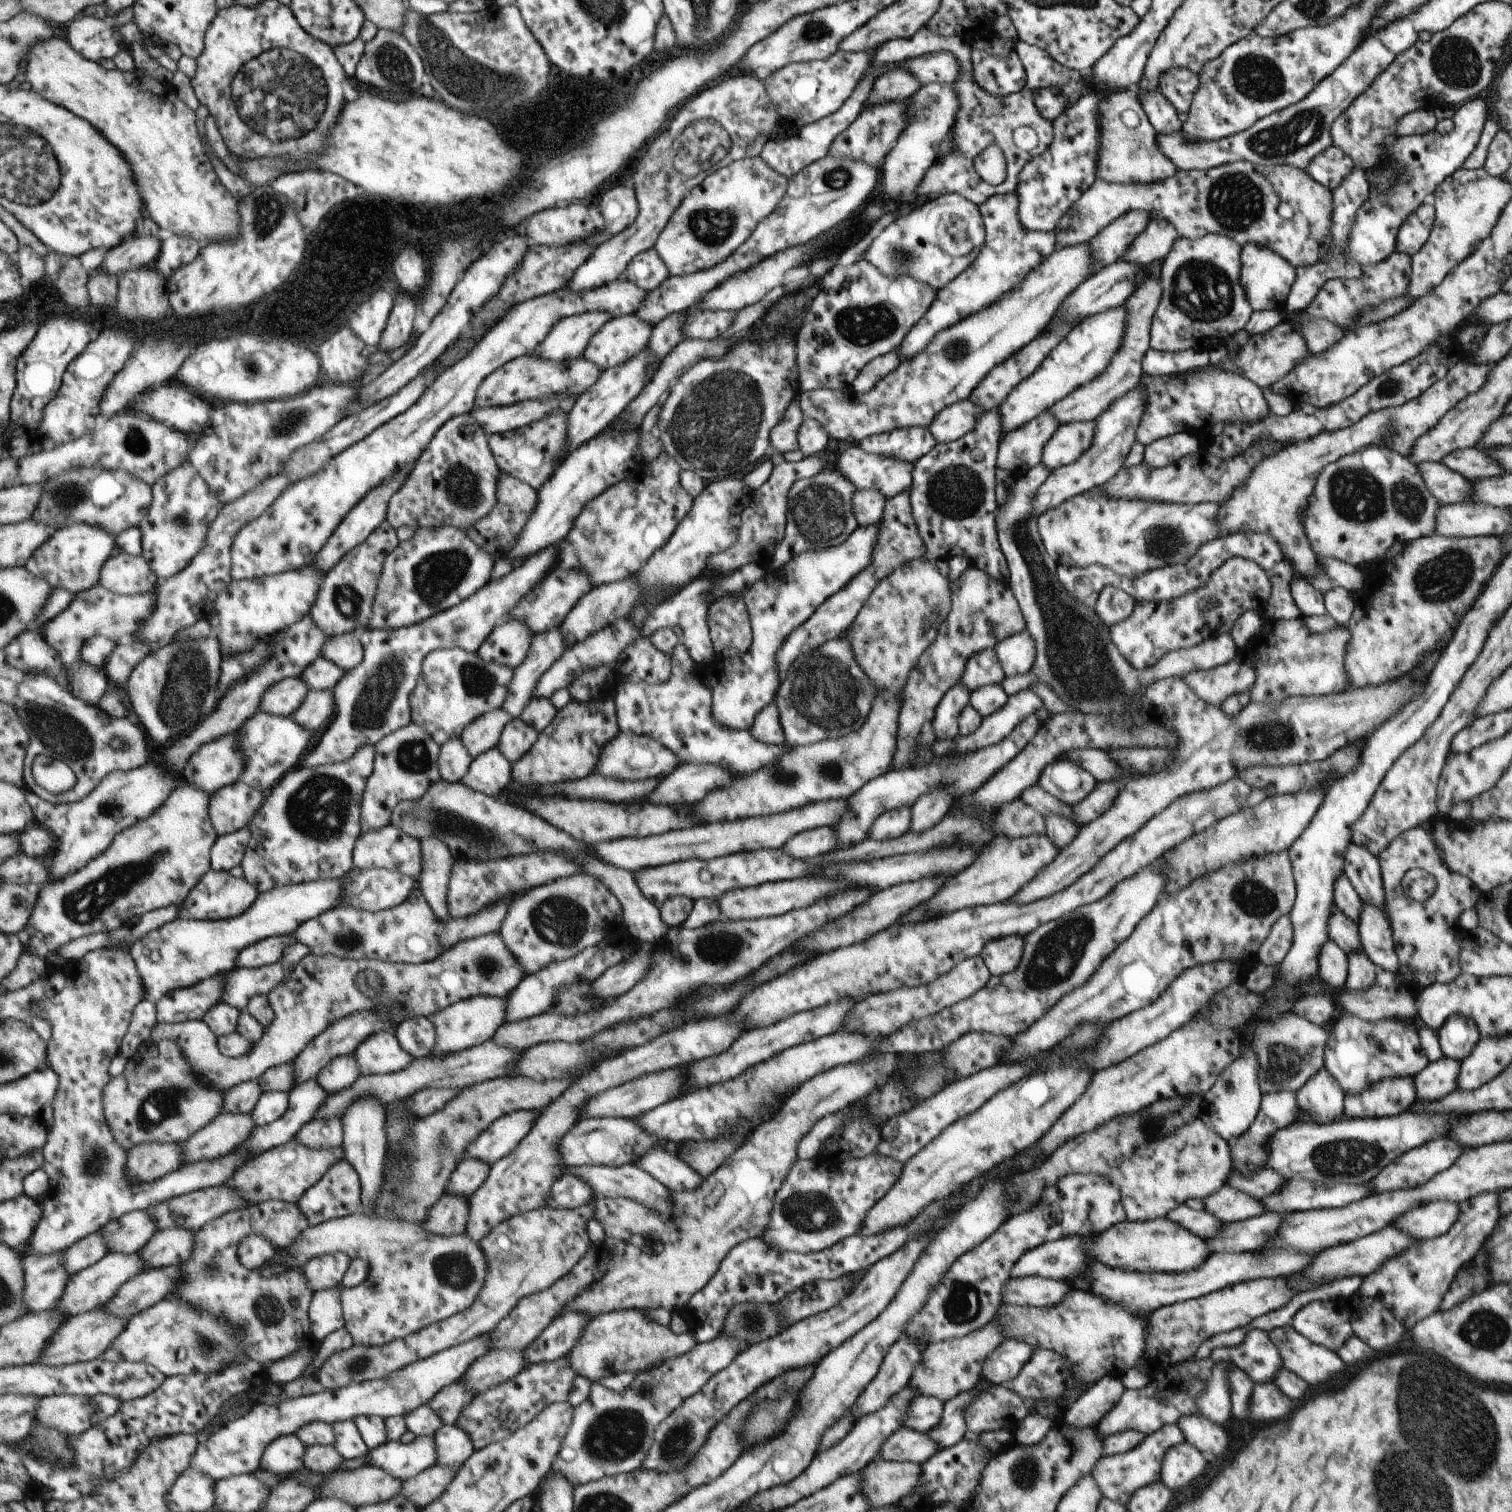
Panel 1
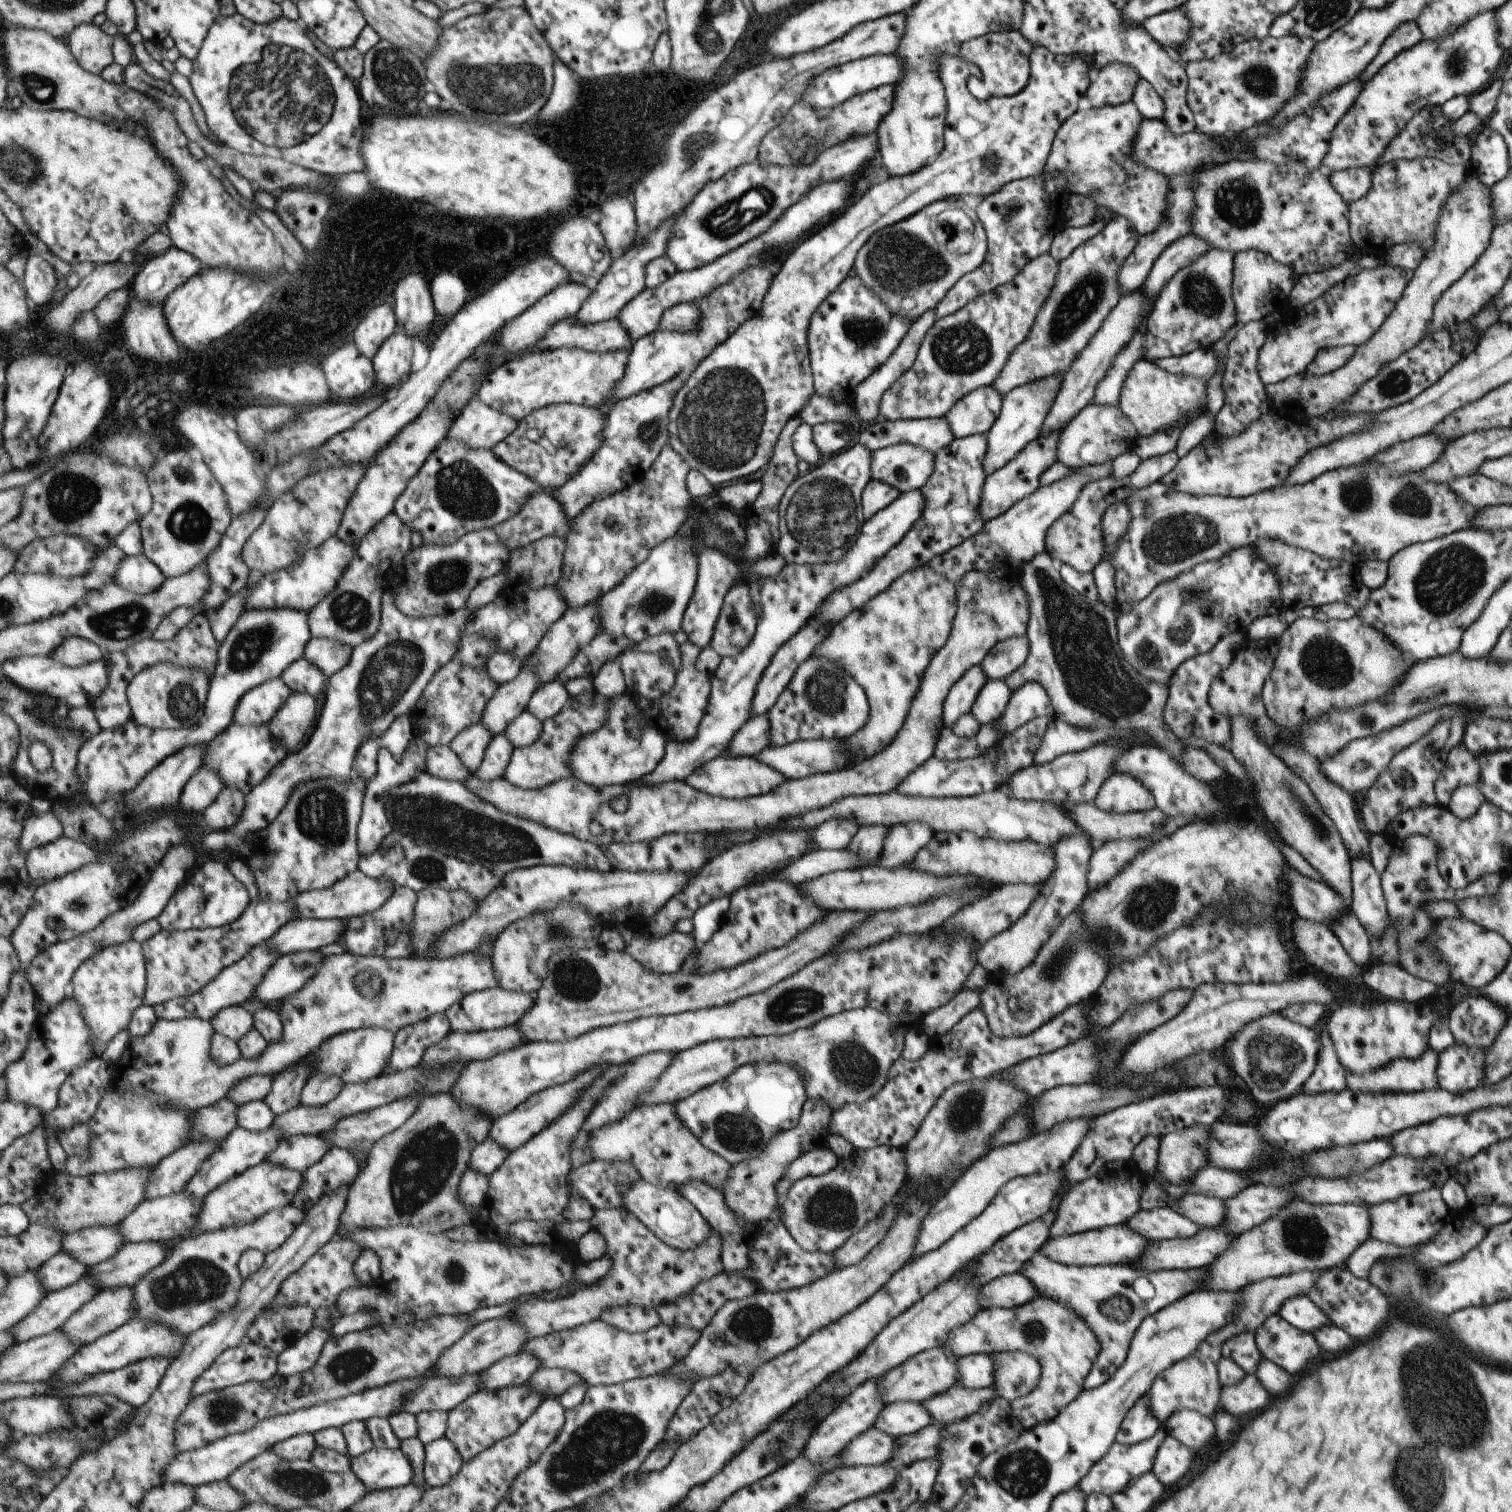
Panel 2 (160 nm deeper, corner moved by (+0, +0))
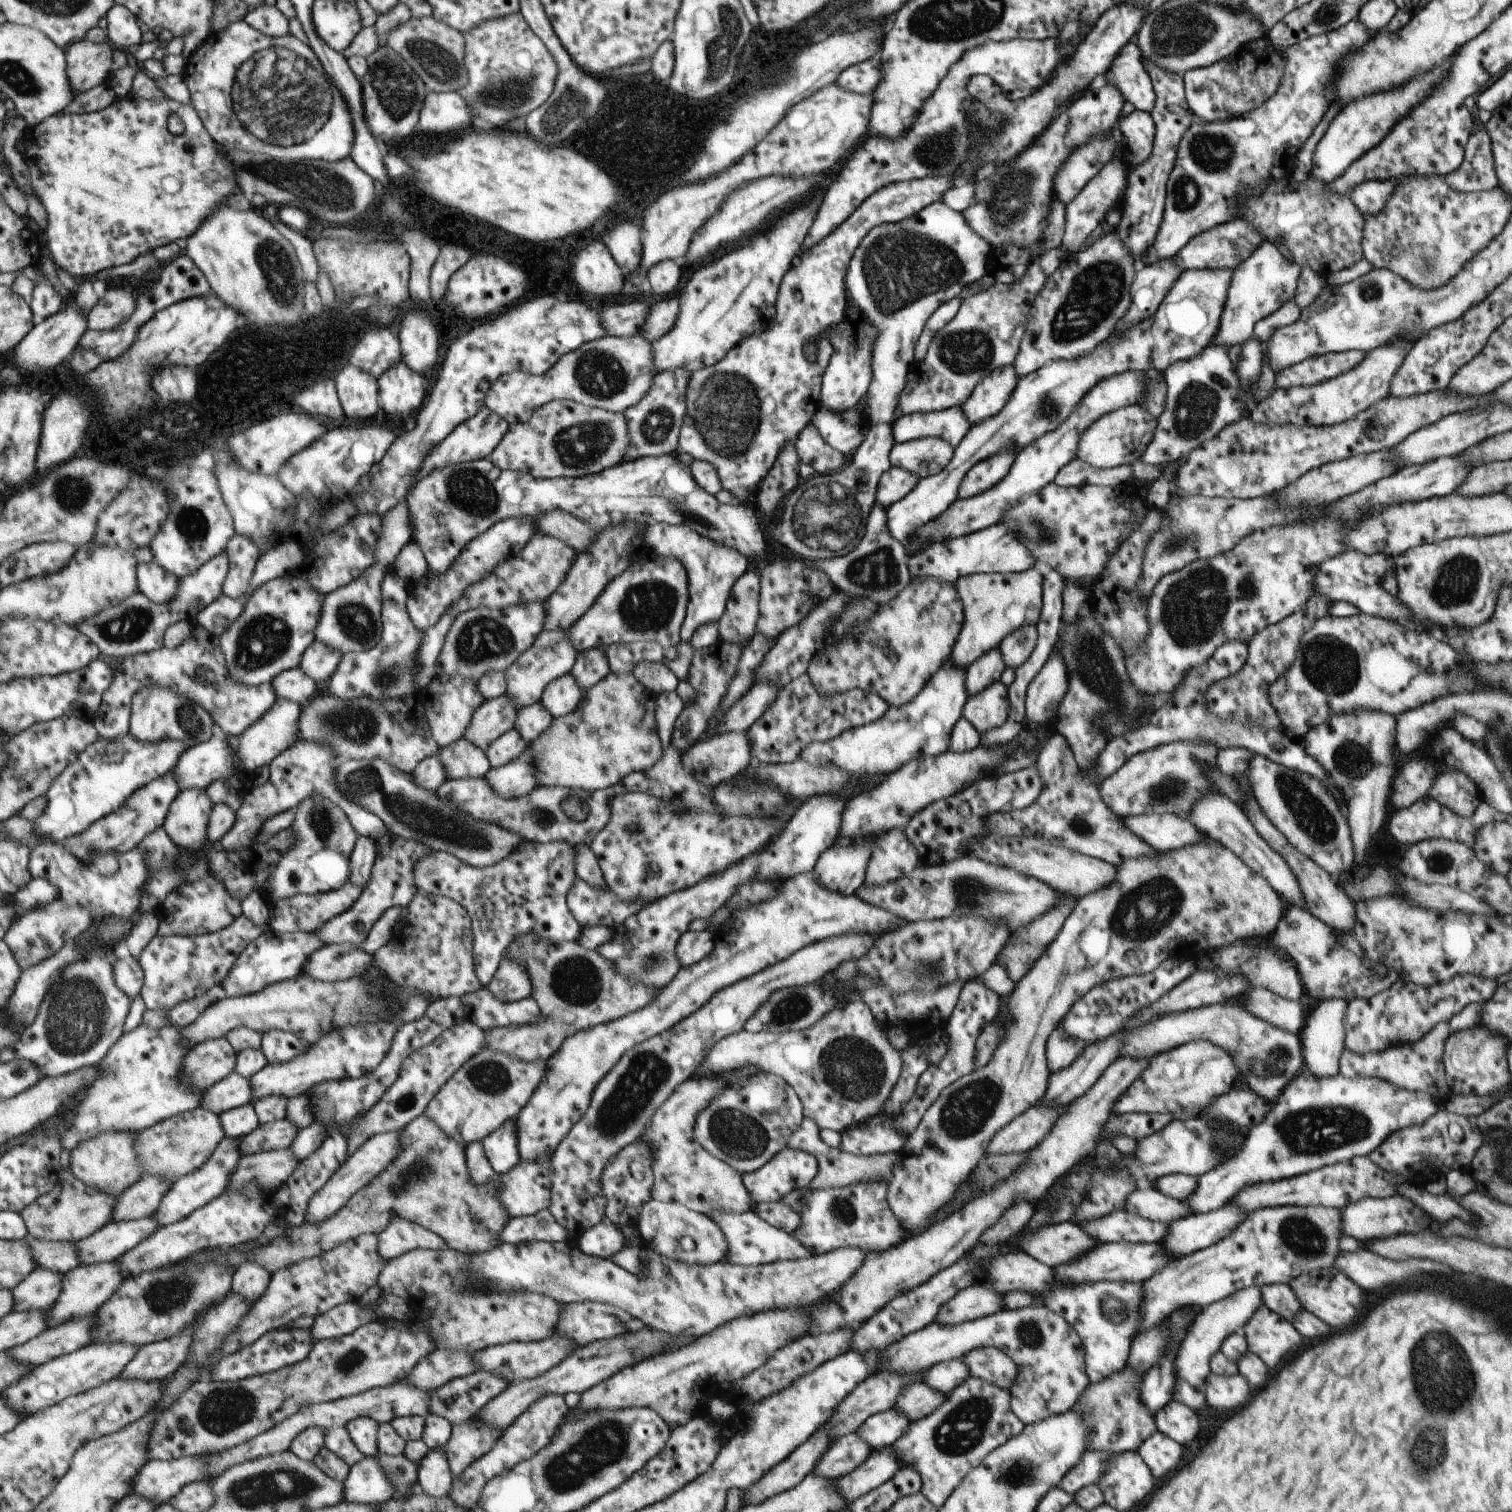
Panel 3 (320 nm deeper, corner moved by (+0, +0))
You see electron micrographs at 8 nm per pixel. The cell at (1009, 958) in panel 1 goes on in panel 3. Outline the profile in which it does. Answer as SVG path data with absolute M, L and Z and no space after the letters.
M1065 896L1055 910L1048 910L1039 919L1011 933L998 953L997 964L1005 969L1014 983L1033 966L1035 958L1039 958L1045 946L1055 938L1071 908L1073 898Z

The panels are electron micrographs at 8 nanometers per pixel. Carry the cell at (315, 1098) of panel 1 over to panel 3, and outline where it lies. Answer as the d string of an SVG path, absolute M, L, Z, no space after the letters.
M225 1137L220 1147L217 1148L216 1154L209 1159L208 1163L205 1163L203 1168L191 1175L184 1176L183 1179L173 1184L173 1188L169 1189L169 1192L161 1201L160 1207L154 1212L154 1216L161 1228L191 1216L198 1208L204 1207L207 1203L211 1203L226 1192L228 1180L243 1156L238 1148L240 1140Z

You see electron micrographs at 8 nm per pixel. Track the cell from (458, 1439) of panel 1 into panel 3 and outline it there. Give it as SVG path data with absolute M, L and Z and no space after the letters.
M430 1451L420 1464L420 1490L429 1496L441 1498L450 1494L453 1483L454 1478L445 1451Z

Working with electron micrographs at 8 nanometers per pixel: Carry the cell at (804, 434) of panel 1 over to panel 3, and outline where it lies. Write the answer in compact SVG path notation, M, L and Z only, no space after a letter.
M820 406L813 415L811 424L818 430L827 445L849 459L864 439L869 422L867 415L858 408L831 412Z

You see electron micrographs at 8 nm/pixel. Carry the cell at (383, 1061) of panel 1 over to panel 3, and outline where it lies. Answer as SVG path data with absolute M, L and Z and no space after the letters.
M383 1021L347 1027L327 1035L319 1043L309 1046L308 1051L288 1063L272 1065L250 1078L253 1098L251 1104L267 1097L298 1097L309 1094L319 1083L333 1079L358 1079L373 1072L390 1054L395 1035L399 1030L395 1023Z

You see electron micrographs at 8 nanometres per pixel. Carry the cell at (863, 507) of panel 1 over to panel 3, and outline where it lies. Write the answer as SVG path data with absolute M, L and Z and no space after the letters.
M891 467L880 476L874 502L878 502L886 509L892 502L898 501L911 492L918 480L919 478L908 470Z

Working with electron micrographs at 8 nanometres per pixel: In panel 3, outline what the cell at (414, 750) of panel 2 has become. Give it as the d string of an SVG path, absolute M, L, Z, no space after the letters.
M360 835L352 852L350 882L365 888L372 877L372 870L377 860L376 840Z

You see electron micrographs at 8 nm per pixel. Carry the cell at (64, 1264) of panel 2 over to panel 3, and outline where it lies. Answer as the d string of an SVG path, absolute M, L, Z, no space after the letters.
M47 1269L34 1271L12 1291L16 1298L13 1311L26 1313L31 1311L48 1311L59 1298L62 1291L63 1274L57 1274Z

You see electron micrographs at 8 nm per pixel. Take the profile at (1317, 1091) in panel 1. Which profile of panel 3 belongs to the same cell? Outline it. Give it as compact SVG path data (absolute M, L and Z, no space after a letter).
M1325 999L1307 1014L1305 1022L1298 1032L1302 1046L1303 1064L1316 1077L1333 1076L1338 1073L1338 1060L1344 1049L1344 1014L1347 1002L1345 999Z

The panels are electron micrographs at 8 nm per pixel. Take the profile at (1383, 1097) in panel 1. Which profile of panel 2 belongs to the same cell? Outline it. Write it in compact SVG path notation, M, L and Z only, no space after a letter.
M1428 1046L1416 1059L1395 1059L1359 1074L1347 1071L1344 1073L1344 1083L1345 1088L1353 1092L1392 1093L1395 1091L1406 1093L1436 1089L1438 1087L1437 1067L1438 1052Z

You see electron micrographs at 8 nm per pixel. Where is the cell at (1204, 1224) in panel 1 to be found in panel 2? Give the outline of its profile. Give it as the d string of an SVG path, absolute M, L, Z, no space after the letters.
M1165 1206L1150 1211L1139 1209L1124 1220L1124 1225L1148 1240L1189 1238L1196 1233L1195 1224Z

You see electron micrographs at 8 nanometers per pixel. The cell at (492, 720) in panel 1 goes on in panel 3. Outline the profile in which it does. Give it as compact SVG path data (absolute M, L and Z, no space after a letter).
M465 738L441 748L440 759L449 779L481 779L491 770L487 753Z

